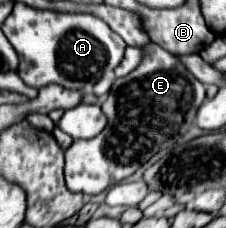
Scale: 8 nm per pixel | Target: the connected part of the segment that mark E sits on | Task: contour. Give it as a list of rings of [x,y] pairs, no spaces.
[[[154,43],[144,45],[144,55],[138,67],[130,75],[116,79],[108,93],[108,99],[102,103],[102,109],[108,115],[106,129],[98,133],[94,139],[72,141],[72,145],[64,151],[66,153],[66,187],[74,193],[98,195],[104,189],[116,185],[118,181],[130,177],[152,155],[172,147],[178,141],[178,137],[182,137],[194,125],[198,107],[204,103],[204,99],[206,99],[206,85],[200,83],[172,53],[168,53],[166,49]]]

